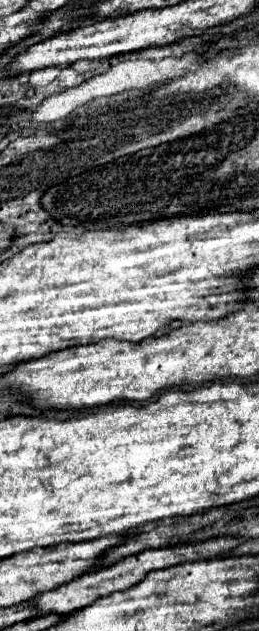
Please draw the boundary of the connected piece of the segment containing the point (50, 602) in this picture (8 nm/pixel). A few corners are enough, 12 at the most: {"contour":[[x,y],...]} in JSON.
{"contour":[[233,537],[147,549],[35,597],[39,613],[65,615],[127,589],[153,569],[213,559]]}

